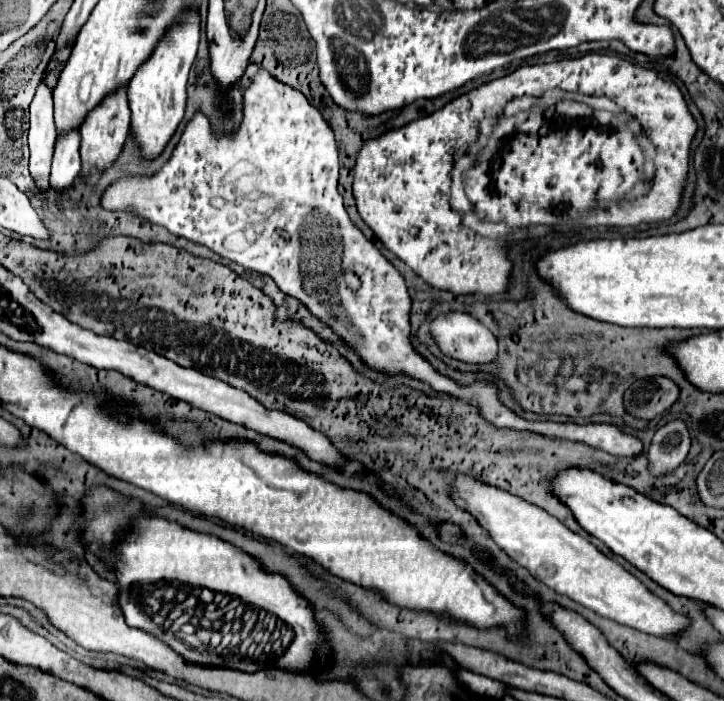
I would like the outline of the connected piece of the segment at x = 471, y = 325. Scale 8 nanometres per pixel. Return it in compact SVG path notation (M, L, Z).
M451 312L439 316L431 324L431 334L437 346L451 358L469 364L485 364L493 362L497 356L495 336L471 314Z

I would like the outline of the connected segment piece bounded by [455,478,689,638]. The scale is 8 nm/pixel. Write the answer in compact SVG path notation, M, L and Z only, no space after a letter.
M459 478L459 486L455 488L455 504L479 520L479 526L487 530L489 538L519 566L527 568L535 580L563 596L569 596L599 616L661 638L669 638L689 624L685 616L673 612L621 564L599 552L579 534L571 532L555 516L539 510L539 506L525 502L507 490L499 490L497 486L475 482L475 478Z

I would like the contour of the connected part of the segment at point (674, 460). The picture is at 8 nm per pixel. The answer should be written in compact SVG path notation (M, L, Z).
M679 418L667 422L655 432L653 442L649 446L647 452L649 470L657 476L671 472L685 460L689 448L691 448L691 436L687 424Z

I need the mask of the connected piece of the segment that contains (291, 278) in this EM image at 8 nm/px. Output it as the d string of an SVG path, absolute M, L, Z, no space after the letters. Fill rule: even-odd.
M259 68L251 86L243 92L243 120L237 132L217 136L211 130L211 120L197 110L185 124L181 140L171 158L153 176L123 176L105 188L101 206L109 212L125 212L143 218L155 226L167 228L171 234L185 236L195 244L203 244L215 254L241 264L247 270L267 274L275 284L295 298L299 298L315 316L325 320L339 336L351 344L363 362L387 374L405 372L433 386L437 392L459 396L463 402L475 402L481 414L499 428L529 430L545 436L579 440L593 448L615 456L635 456L643 450L643 442L627 434L615 424L575 424L575 422L531 422L507 408L499 398L495 380L475 380L473 384L459 384L443 376L431 366L411 342L411 296L401 272L353 226L343 206L343 196L337 188L339 180L339 150L327 120L307 102L305 94L279 82L265 68Z

